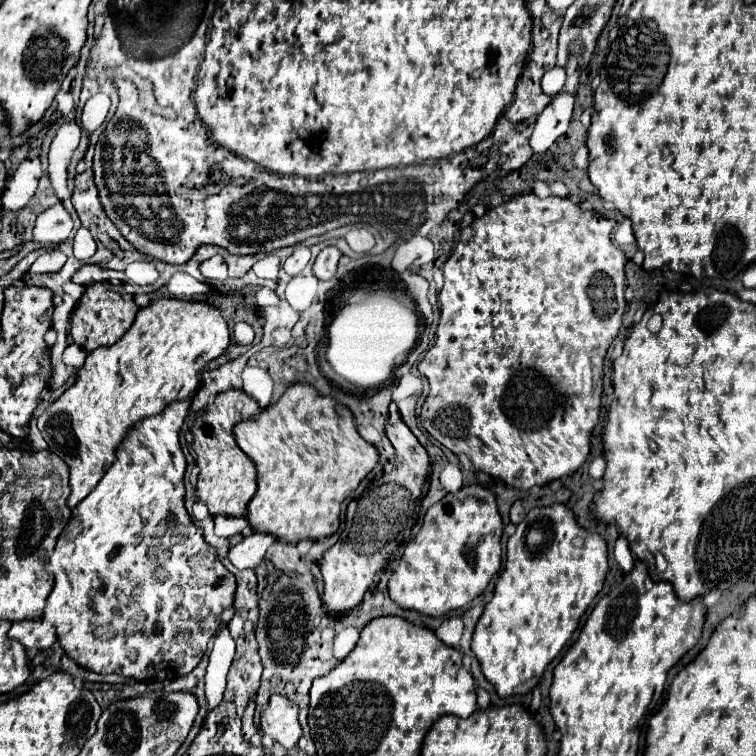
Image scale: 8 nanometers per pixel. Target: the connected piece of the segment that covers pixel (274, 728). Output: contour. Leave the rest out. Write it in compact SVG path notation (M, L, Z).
M274 694L268 702L268 708L262 712L260 728L266 736L280 742L286 750L298 746L302 738L302 728L298 722L298 704L288 700L286 696Z

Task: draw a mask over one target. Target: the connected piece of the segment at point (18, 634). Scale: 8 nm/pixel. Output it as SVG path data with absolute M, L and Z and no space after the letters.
M42 616L38 620L14 622L8 636L20 640L26 648L38 648L38 650L46 650L54 642L58 642L54 624Z

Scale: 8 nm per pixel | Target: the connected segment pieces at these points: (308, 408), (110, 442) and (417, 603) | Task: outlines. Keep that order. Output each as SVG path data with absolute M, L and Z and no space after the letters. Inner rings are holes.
M292 384L276 404L236 424L234 436L258 468L258 492L246 514L250 526L288 542L334 534L340 526L340 504L380 458L378 448L358 434L354 414L338 400L320 396L312 384Z
M162 296L138 310L134 324L116 344L88 354L76 382L38 418L48 448L70 466L70 508L96 488L128 430L138 420L162 412L172 400L188 398L198 388L204 366L228 344L230 330L216 306Z
M472 484L472 486L462 486L456 494L446 494L440 502L436 502L426 512L420 532L408 544L404 556L400 558L396 570L392 572L392 578L388 582L390 598L402 608L416 610L426 616L444 616L450 610L466 606L478 594L484 592L488 582L500 570L502 530L504 530L504 524L502 524L502 516L498 512L496 494L490 488L486 488L482 484Z

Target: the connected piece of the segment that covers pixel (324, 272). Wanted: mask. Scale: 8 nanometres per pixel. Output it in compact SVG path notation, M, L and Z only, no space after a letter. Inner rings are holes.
M326 246L314 260L312 270L318 280L330 280L336 274L336 266L340 260L342 252L336 246Z

